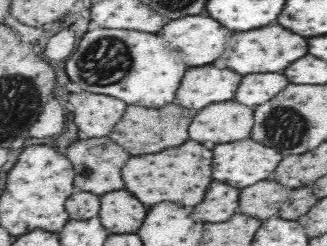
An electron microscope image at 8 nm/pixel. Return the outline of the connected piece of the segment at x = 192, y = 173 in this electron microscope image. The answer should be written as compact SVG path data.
M186 141L178 149L166 149L162 153L132 157L122 169L122 179L126 189L144 205L156 205L160 201L172 201L180 205L198 205L212 181L212 151L198 145L196 141Z

